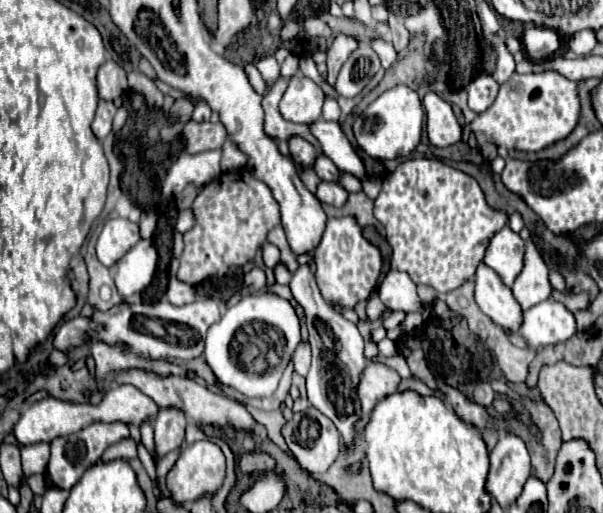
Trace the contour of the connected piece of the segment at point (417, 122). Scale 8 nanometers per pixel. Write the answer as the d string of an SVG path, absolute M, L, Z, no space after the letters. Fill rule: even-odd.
M396 86L386 90L380 98L376 98L354 122L354 136L358 146L372 158L392 160L392 158L408 158L422 142L424 130L424 108L420 96L408 86Z

